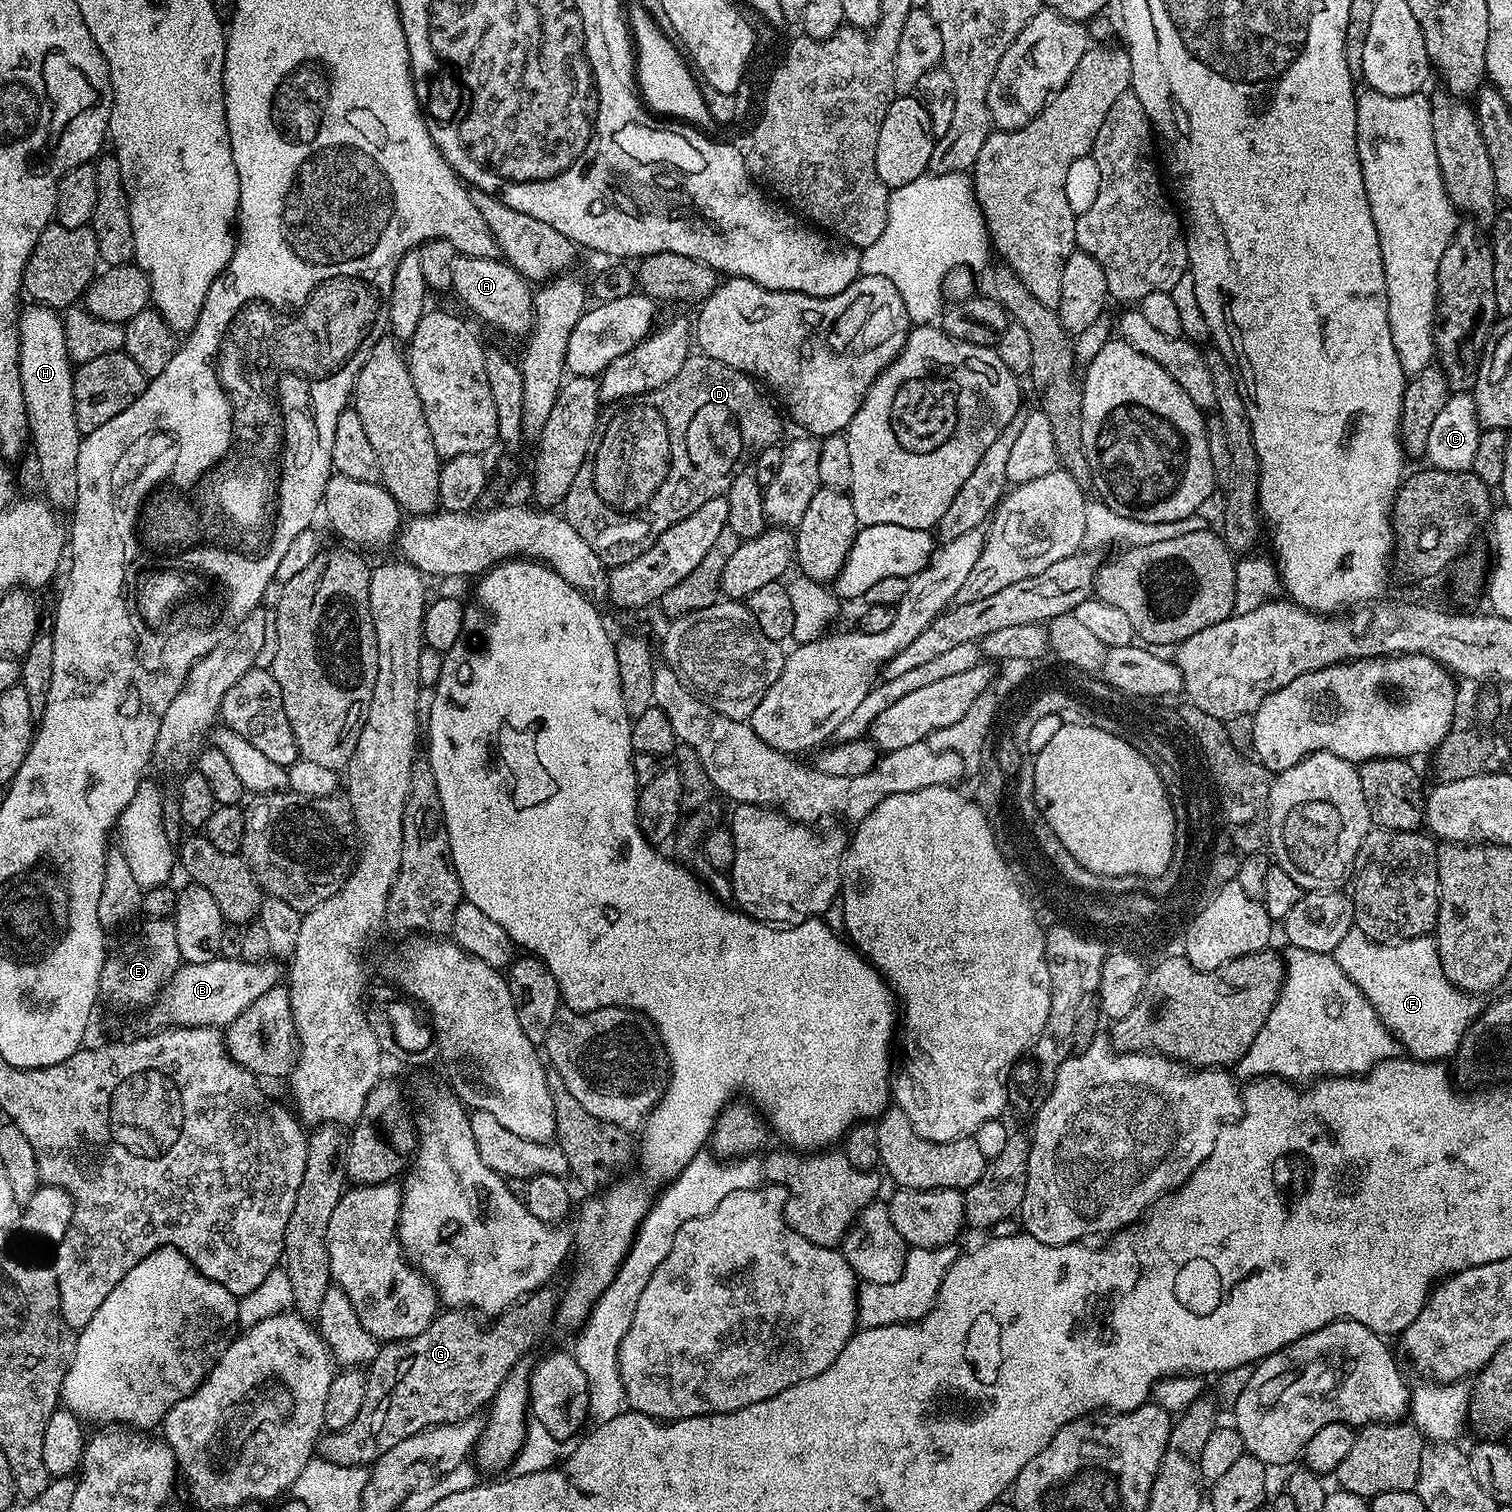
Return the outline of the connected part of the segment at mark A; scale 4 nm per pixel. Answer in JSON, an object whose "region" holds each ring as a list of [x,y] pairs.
{"region":[[[457,254],[452,263],[451,291],[460,295],[461,302],[478,319],[488,324],[497,324],[502,331],[512,336],[524,338],[531,333],[534,319],[533,289],[529,281],[503,259]]]}

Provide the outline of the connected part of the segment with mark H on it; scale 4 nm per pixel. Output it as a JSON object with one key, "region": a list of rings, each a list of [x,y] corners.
{"region":[[[43,306],[25,307],[20,313],[20,377],[22,394],[26,394],[28,431],[31,443],[36,444],[36,464],[40,467],[40,480],[44,483],[43,495],[57,510],[71,510],[78,498],[78,446],[81,434],[74,418],[74,386],[72,378],[74,365],[66,350],[64,321],[51,308]]]}

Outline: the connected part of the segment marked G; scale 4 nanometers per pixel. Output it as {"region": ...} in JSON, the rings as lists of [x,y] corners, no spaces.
{"region":[[[545,1286],[531,1292],[517,1304],[510,1305],[505,1312],[488,1322],[488,1325],[479,1324],[471,1311],[444,1310],[437,1315],[429,1328],[422,1330],[422,1334],[409,1340],[385,1343],[367,1369],[366,1398],[362,1398],[362,1410],[358,1410],[358,1418],[354,1418],[354,1422],[350,1422],[350,1426],[342,1430],[321,1435],[316,1441],[315,1455],[338,1466],[371,1466],[397,1442],[410,1438],[410,1434],[418,1434],[427,1428],[453,1424],[468,1416],[477,1415],[481,1409],[492,1403],[494,1394],[512,1372],[512,1367],[521,1363],[525,1359],[524,1355],[554,1328],[558,1296],[550,1289],[551,1287]]]}

